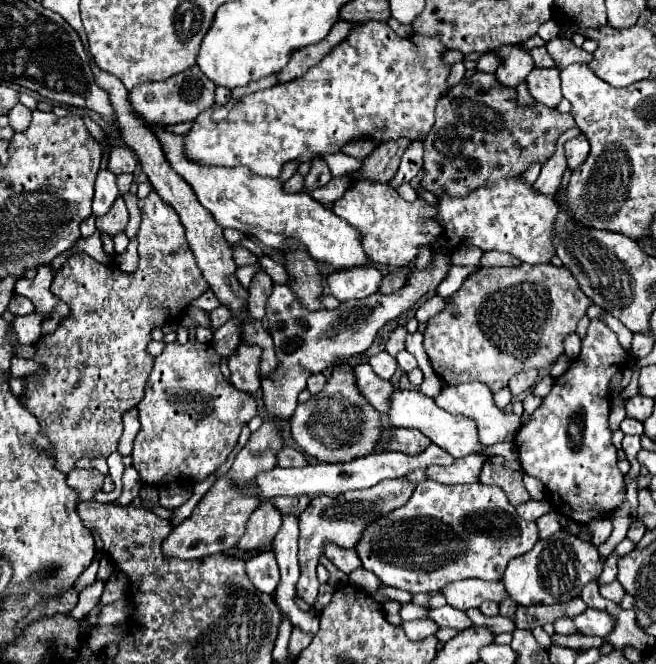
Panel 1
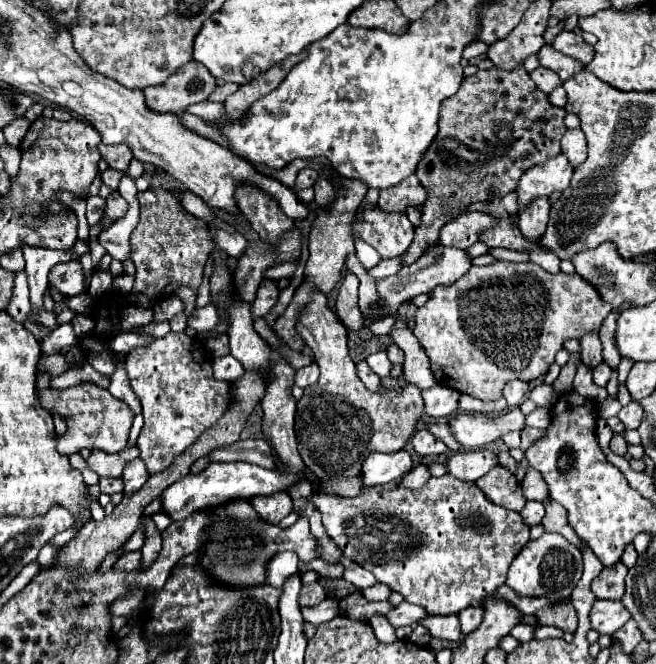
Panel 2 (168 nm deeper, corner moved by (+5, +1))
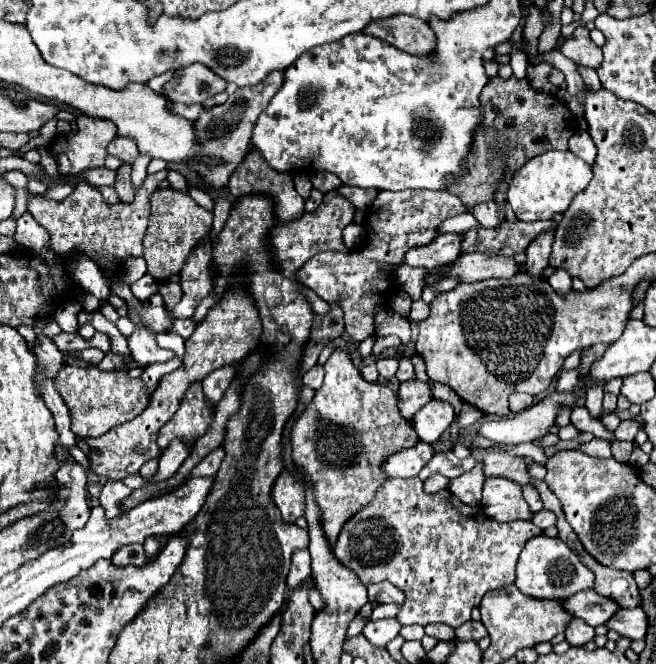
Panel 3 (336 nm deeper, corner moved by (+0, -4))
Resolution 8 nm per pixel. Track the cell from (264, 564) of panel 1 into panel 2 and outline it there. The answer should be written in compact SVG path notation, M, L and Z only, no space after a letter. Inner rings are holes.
M291 551L277 553L267 565L267 583L273 587L281 587L283 581L287 581L287 577L297 573L297 563L299 563L297 553Z

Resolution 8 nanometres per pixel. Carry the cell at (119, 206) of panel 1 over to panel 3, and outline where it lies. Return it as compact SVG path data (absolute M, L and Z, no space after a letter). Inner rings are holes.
M120 166L118 168L118 178L116 178L116 194L120 198L120 202L124 204L132 204L134 200L134 188L130 184L130 166Z

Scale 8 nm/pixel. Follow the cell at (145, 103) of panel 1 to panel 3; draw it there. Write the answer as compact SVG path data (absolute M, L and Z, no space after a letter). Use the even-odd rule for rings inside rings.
M190 64L174 72L174 78L164 86L164 96L170 102L202 104L204 100L224 92L224 88L226 82L204 64Z

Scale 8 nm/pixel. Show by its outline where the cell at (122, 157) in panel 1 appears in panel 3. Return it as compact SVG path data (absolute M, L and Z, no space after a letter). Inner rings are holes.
M114 138L110 144L108 144L108 154L120 158L124 164L132 164L136 158L138 158L138 150L136 150L136 144L134 142L128 142L128 138Z

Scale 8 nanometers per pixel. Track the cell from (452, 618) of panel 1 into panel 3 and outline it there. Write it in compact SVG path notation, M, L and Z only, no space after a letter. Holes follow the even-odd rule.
M384 618L384 620L376 620L376 622L368 622L364 628L364 636L378 646L386 646L390 640L394 640L400 632L402 624L396 618Z

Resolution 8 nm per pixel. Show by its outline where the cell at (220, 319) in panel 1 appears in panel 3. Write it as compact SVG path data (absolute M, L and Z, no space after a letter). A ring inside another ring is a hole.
M186 318L186 320L174 320L170 330L176 332L176 334L180 334L186 340L194 332L194 328L196 328L196 322L192 318Z

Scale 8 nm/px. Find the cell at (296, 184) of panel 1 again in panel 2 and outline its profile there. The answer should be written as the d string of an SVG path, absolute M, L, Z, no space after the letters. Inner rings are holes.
M303 169L303 171L299 171L299 175L297 175L297 181L295 181L295 187L293 189L305 189L305 187L313 187L315 185L315 181L317 181L317 171L313 171L313 169Z

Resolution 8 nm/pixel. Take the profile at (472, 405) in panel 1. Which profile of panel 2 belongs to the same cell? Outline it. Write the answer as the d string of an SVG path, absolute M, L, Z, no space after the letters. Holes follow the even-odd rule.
M435 385L427 391L421 391L425 401L425 413L429 417L445 417L453 411L457 411L459 391L451 389L447 385Z

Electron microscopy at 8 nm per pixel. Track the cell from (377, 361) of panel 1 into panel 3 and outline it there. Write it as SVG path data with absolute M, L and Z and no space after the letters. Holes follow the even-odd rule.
M380 358L380 360L376 362L376 366L378 366L380 376L382 376L384 380L390 380L390 378L396 374L396 370L398 370L398 360L396 360L396 358Z

